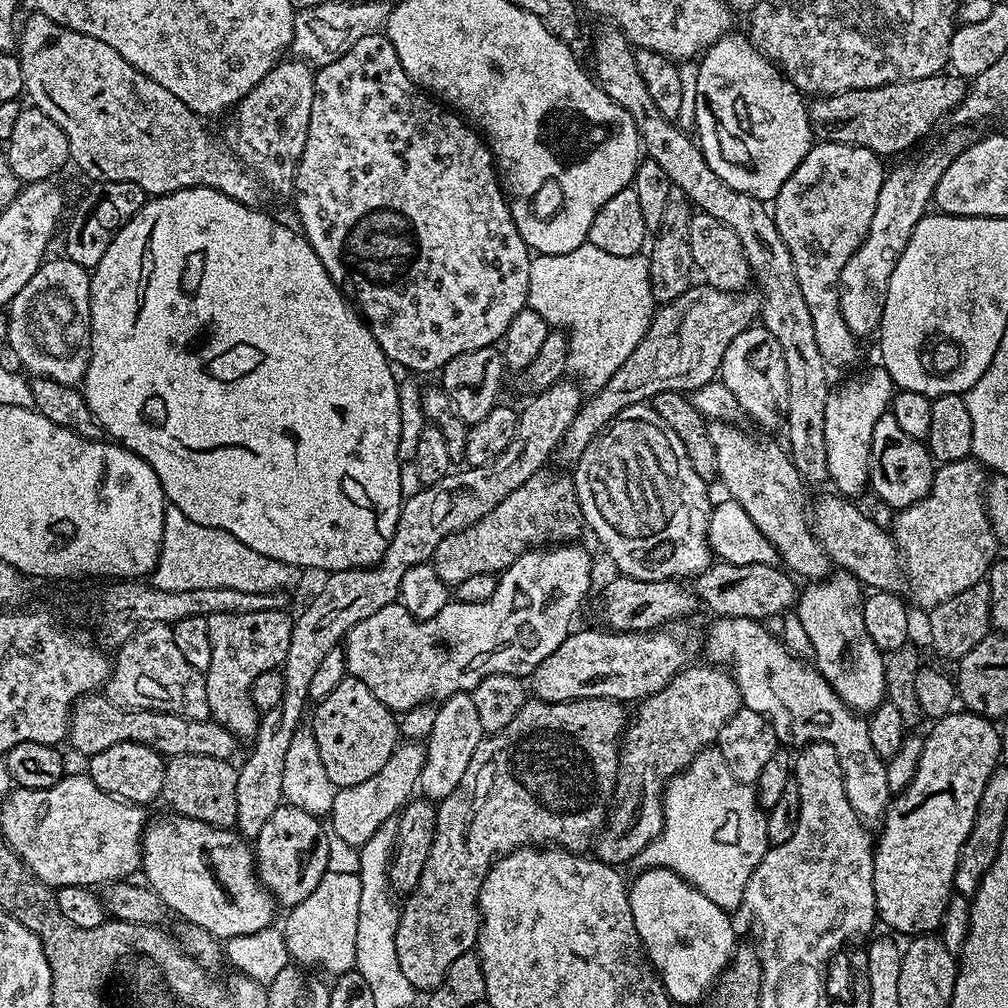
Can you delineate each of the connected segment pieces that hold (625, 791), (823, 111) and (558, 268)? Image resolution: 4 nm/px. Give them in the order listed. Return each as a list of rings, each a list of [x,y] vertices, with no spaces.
[[[685,666],[658,694],[639,701],[636,721],[627,725],[620,746],[620,772],[616,776],[616,794],[610,808],[606,827],[595,837],[595,859],[605,864],[621,866],[627,860],[635,861],[646,846],[660,837],[663,830],[662,793],[671,777],[678,775],[691,763],[701,749],[715,745],[722,726],[742,707],[740,691],[731,671],[720,666],[692,668]]]
[[[955,74],[914,78],[877,88],[849,88],[847,92],[813,99],[808,117],[817,141],[862,146],[881,158],[889,158],[918,143],[943,116],[951,117],[967,92],[968,84]]]
[[[587,242],[578,246],[578,250],[570,250],[570,254],[553,256],[536,254],[532,257],[527,307],[542,314],[542,318],[546,318],[549,325],[563,326],[566,329],[568,372],[585,393],[594,393],[602,386],[606,386],[606,382],[610,382],[618,366],[622,366],[622,362],[626,362],[626,358],[634,354],[638,342],[642,342],[646,330],[652,325],[652,317],[658,305],[651,292],[648,259],[649,257],[644,254],[635,256],[606,254],[606,250],[598,250],[598,246]]]

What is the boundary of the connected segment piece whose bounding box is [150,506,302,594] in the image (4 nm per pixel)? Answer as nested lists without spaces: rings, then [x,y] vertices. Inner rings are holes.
[[[165,507],[160,557],[150,577],[152,587],[167,592],[210,590],[213,586],[226,586],[226,590],[246,590],[246,594],[287,593],[288,588],[299,586],[300,576],[301,569],[274,558],[266,558],[258,554],[258,550],[250,550],[250,546],[246,546],[246,542],[238,542],[234,534],[202,526],[186,518],[182,510]]]

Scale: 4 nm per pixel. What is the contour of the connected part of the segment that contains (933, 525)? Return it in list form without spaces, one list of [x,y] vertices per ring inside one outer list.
[[[979,460],[941,464],[935,469],[928,496],[895,513],[890,535],[906,565],[906,584],[912,587],[913,605],[923,610],[937,608],[946,598],[981,583],[996,563],[998,541],[984,509],[985,487],[986,472]]]

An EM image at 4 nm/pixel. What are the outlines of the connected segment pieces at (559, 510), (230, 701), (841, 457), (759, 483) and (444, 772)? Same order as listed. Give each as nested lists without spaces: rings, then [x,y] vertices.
[[[536,472],[485,518],[461,531],[452,532],[438,544],[432,565],[444,584],[455,586],[475,574],[499,574],[526,552],[545,544],[572,542],[580,532],[583,533],[584,515],[578,502],[575,481],[569,475],[547,472]]]
[[[258,610],[254,614],[214,614],[208,617],[210,666],[204,673],[204,681],[206,682],[206,698],[210,702],[210,717],[238,738],[255,737],[259,729],[261,713],[256,711],[252,701],[252,683],[254,678],[258,678],[258,674],[283,665],[286,650],[290,650],[290,634],[292,633],[293,617],[287,616],[288,614],[284,610]]]
[[[875,366],[876,368],[868,368],[865,372],[860,372],[857,376],[852,376],[849,380],[844,380],[840,385],[833,387],[826,398],[826,462],[828,463],[828,479],[834,485],[836,483],[835,491],[845,498],[860,498],[860,496],[869,487],[870,481],[868,478],[868,463],[870,462],[870,442],[874,438],[874,425],[878,422],[878,418],[882,418],[884,412],[889,411],[894,395],[894,385],[890,374],[883,368],[883,366]]]
[[[713,420],[709,423],[708,433],[710,442],[714,442],[714,455],[718,457],[718,480],[724,483],[724,488],[729,497],[750,514],[750,522],[766,534],[766,538],[774,546],[779,563],[783,565],[789,573],[797,577],[805,576],[805,581],[815,582],[824,579],[830,572],[830,561],[824,552],[824,547],[816,541],[816,535],[812,533],[810,527],[810,499],[804,491],[806,485],[804,479],[798,474],[794,466],[792,457],[788,455],[783,447],[770,444],[766,440],[759,440],[756,436],[751,436],[748,432],[736,428],[735,423],[726,420]]]
[[[459,692],[443,700],[436,708],[434,730],[430,730],[426,741],[425,765],[422,766],[419,791],[433,802],[442,801],[449,796],[454,786],[462,782],[462,774],[466,774],[466,766],[470,766],[474,750],[478,750],[480,741],[485,739],[485,736],[472,695]]]

